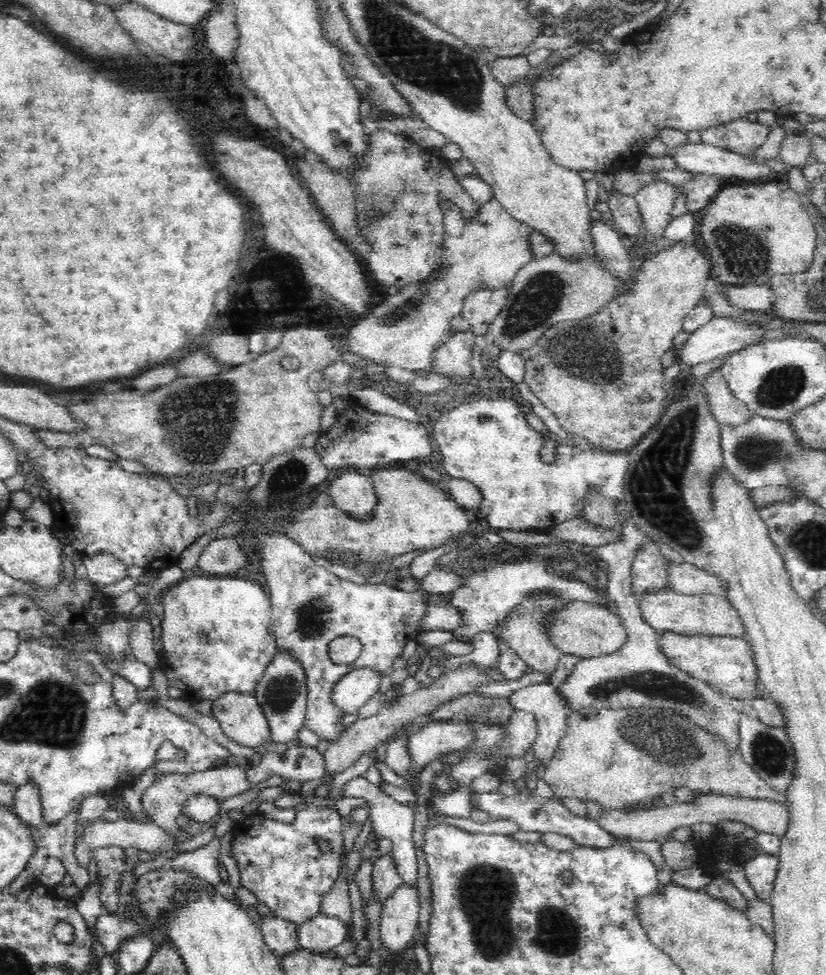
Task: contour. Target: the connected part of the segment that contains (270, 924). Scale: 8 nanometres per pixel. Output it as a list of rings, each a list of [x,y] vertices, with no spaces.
[[[274,914],[272,916],[257,915],[256,921],[265,943],[278,958],[297,949],[298,939],[295,938],[296,925],[294,923],[278,918]]]

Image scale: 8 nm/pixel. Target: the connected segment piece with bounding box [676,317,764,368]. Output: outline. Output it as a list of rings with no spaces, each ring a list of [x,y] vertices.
[[[714,317],[690,333],[676,351],[677,362],[692,368],[714,358],[726,358],[727,354],[755,345],[762,334],[764,330],[758,326],[734,322],[734,318]]]

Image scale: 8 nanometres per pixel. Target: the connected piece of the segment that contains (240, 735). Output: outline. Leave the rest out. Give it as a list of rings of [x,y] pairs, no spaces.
[[[248,693],[221,695],[212,704],[212,716],[220,723],[226,736],[252,751],[270,738],[267,716],[255,696]]]

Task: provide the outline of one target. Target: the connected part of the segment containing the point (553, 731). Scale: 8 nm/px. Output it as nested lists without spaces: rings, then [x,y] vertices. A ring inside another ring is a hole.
[[[549,679],[544,682],[531,684],[530,686],[516,690],[510,698],[510,703],[516,711],[524,711],[534,715],[538,723],[536,740],[533,742],[535,758],[542,764],[548,764],[554,756],[560,739],[565,735],[568,728],[568,717],[570,716],[569,705],[562,698],[557,686],[554,686]]]

